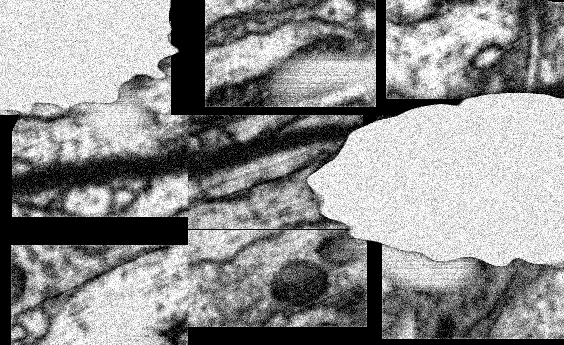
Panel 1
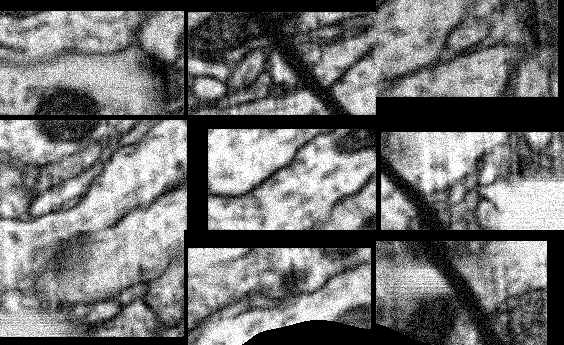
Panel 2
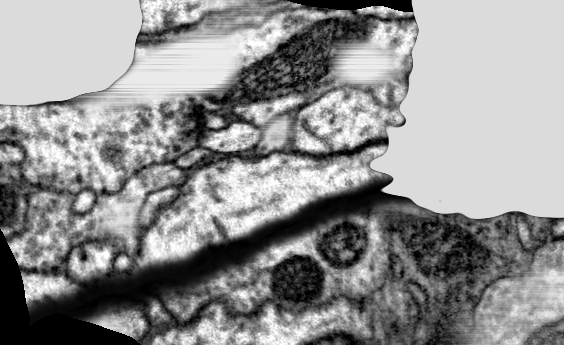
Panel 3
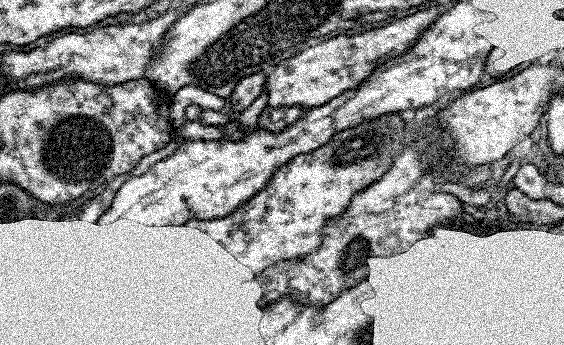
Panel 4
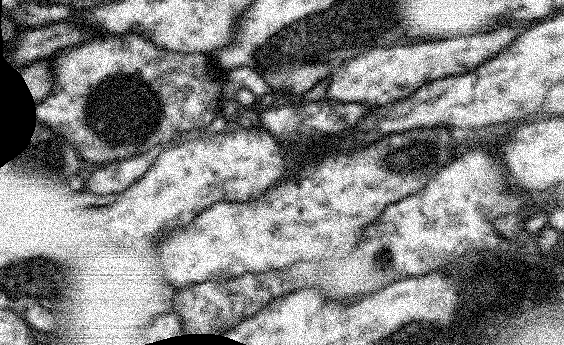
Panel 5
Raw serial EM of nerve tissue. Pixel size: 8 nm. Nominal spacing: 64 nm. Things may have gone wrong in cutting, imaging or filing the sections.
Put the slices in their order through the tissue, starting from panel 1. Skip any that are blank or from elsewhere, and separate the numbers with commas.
1, 3, 2, 4, 5

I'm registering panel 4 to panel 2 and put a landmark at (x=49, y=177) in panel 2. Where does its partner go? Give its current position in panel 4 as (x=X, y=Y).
(x=62, y=212)

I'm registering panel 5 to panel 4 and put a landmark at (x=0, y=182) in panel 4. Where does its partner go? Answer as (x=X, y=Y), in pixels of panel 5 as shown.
(x=41, y=130)

